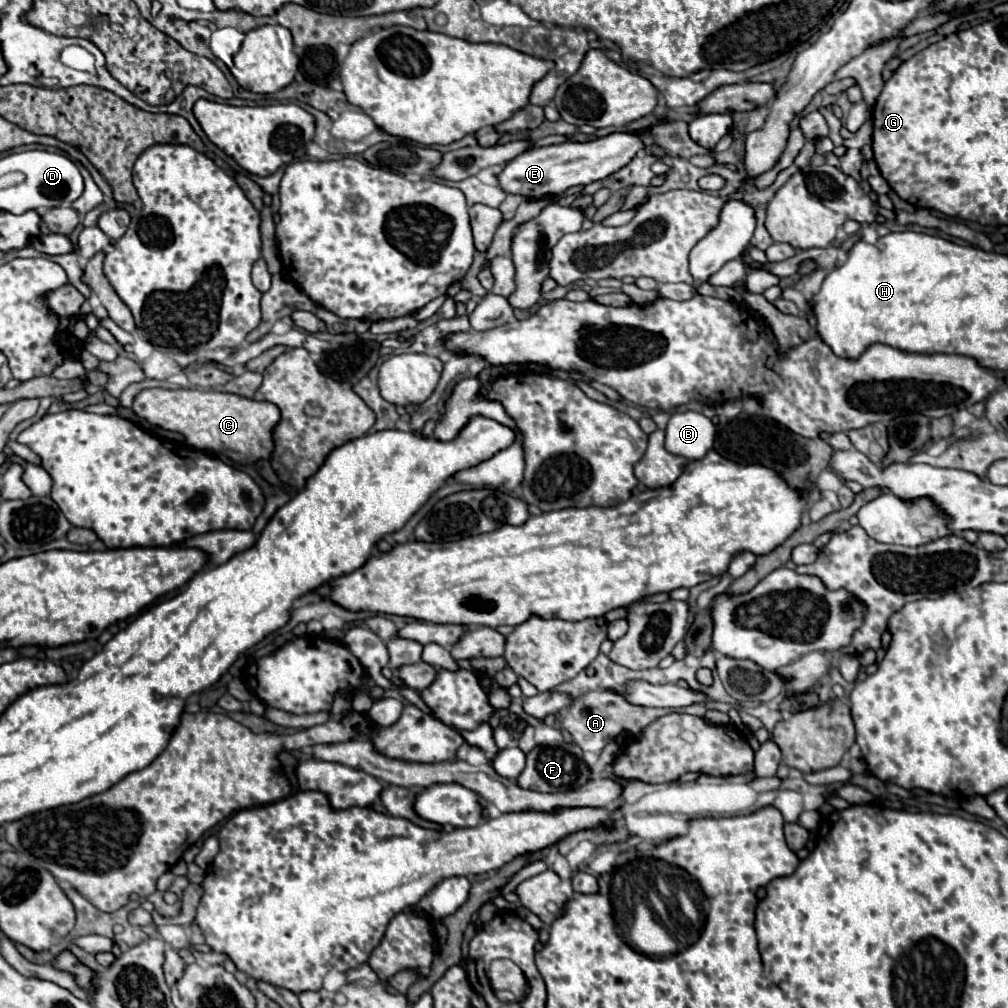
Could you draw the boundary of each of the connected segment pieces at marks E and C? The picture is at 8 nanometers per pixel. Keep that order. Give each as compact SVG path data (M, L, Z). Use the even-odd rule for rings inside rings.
M645 130L617 132L617 134L603 136L599 140L593 140L589 144L563 142L563 144L533 148L513 158L499 170L497 174L499 186L507 194L519 194L529 200L559 196L567 192L571 186L587 186L595 180L603 180L605 176L617 172L617 168L623 168L625 164L629 164L629 160L633 160L633 156L639 150L643 150L643 142L641 142L643 136L645 136Z
M199 388L141 390L135 396L131 410L153 426L179 432L184 436L185 443L195 450L211 450L237 462L241 458L243 460L269 458L273 452L273 440L269 440L269 432L273 430L273 424L277 424L279 420L275 404L257 402L251 398L219 390L199 390Z

